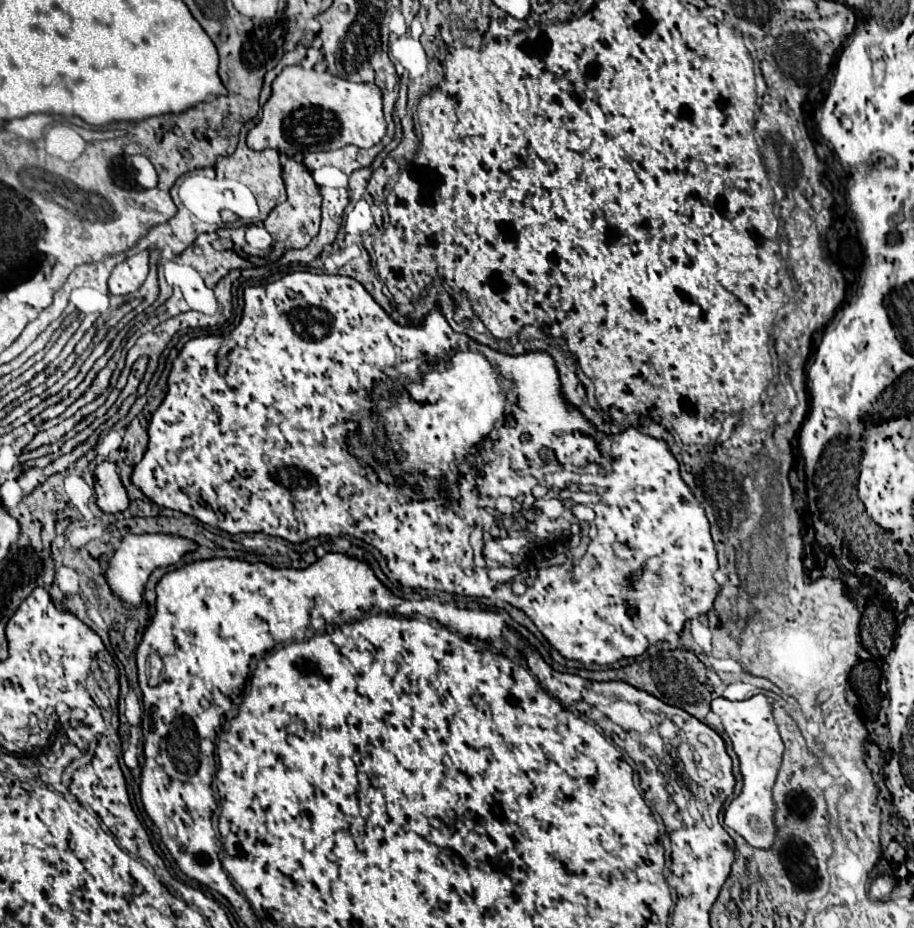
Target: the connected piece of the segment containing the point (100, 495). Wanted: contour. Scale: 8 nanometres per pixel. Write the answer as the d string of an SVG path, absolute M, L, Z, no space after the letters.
M103 461L95 469L95 493L97 493L97 505L105 513L117 513L125 511L129 507L127 491L121 483L119 469L111 461Z

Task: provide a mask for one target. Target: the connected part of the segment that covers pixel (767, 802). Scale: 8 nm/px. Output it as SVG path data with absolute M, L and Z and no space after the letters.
M757 693L745 701L729 701L725 697L717 697L711 701L711 709L721 717L723 729L733 741L733 751L739 757L743 773L743 791L725 809L725 825L737 831L751 847L771 849L777 835L773 817L777 807L771 789L775 785L783 755L783 741L773 719L773 705L767 695Z

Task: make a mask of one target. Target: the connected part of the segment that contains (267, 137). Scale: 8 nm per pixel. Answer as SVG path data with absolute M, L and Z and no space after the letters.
M285 67L273 81L273 93L263 105L259 123L247 133L247 145L255 151L329 151L345 145L369 149L385 135L381 91L375 85L351 83L303 67Z

